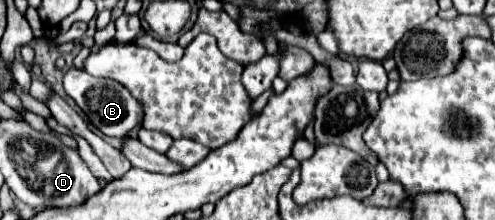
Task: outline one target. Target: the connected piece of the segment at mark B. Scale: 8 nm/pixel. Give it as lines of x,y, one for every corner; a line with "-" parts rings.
70,68
64,74
64,90
66,94
86,112
88,120
106,136
112,138
126,138
130,130
142,124
142,104
128,94
128,90
110,78
94,78
84,70

